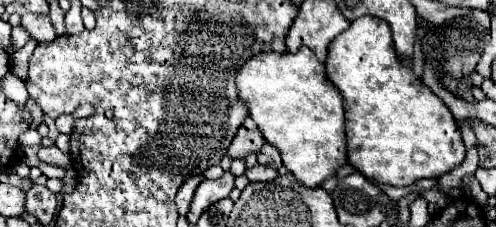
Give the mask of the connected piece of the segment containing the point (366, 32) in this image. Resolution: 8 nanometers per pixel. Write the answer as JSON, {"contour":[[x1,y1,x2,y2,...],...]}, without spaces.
{"contour":[[372,16,354,20,346,32,332,40,324,66,326,78,338,88,344,100,348,164,360,174,380,184,410,186,422,178,438,178,462,164,466,148,456,120,450,116,446,104,412,74,410,64,400,64,400,60,396,60,388,24]]}

